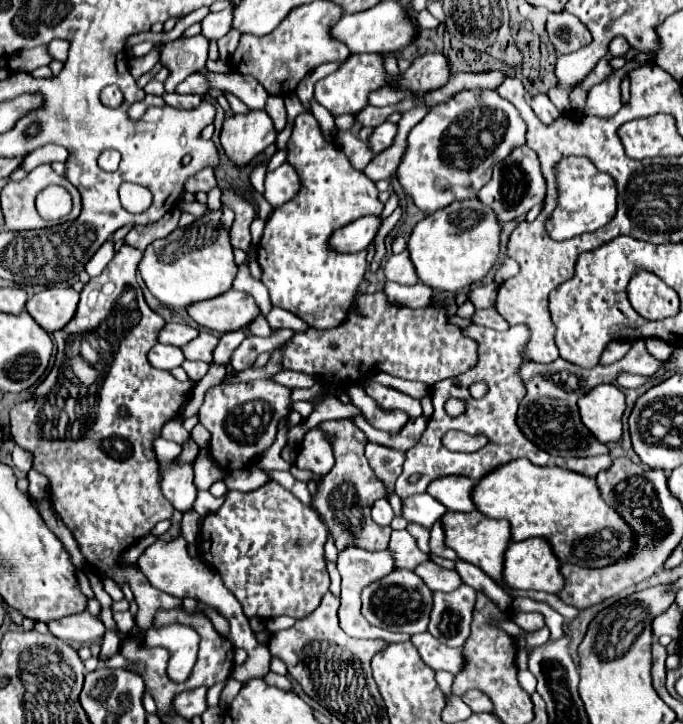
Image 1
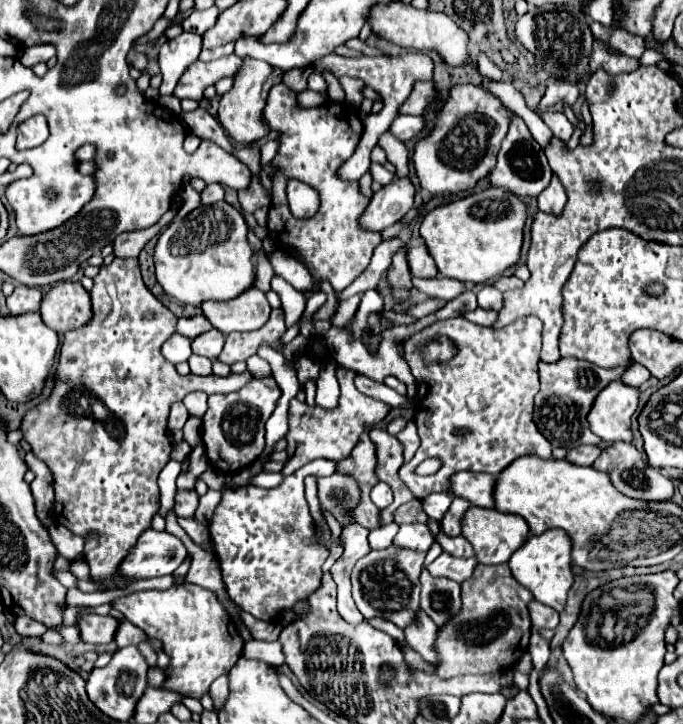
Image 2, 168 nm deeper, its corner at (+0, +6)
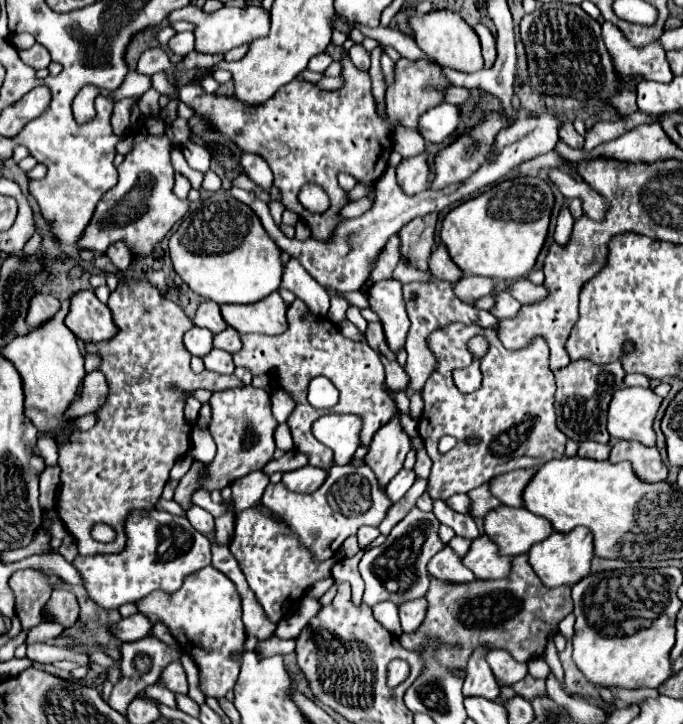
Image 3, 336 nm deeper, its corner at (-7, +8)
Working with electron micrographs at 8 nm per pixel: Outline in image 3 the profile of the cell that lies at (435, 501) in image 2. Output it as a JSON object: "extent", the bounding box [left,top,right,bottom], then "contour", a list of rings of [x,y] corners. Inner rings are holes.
{"extent":[446,494,470,512],"contour":[[[454,494],[454,496],[450,496],[450,500],[446,500],[446,504],[448,504],[452,510],[456,510],[456,512],[468,512],[470,500],[468,500],[466,494]]]}

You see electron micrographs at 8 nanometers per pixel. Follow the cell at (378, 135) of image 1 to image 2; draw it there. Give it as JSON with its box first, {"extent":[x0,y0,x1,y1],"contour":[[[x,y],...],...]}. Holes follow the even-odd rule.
{"extent":[391,114,425,142],"contour":[[[399,114],[391,124],[391,132],[403,142],[419,136],[423,130],[425,130],[425,120],[421,116],[403,116],[403,114]]]}

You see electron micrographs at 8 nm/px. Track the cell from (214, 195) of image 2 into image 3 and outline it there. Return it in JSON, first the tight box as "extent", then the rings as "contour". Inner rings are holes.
{"extent":[202,170,222,192],"contour":[[[208,170],[208,172],[204,174],[204,182],[202,182],[202,188],[204,188],[204,190],[208,190],[208,192],[218,192],[218,190],[222,188],[222,180],[216,176],[216,172]]]}

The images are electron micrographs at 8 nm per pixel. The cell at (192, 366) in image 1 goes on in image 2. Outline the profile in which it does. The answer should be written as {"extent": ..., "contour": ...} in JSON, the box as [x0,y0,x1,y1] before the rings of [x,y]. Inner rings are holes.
{"extent":[189,354,213,376],"contour":[[[193,354],[193,356],[189,358],[189,366],[191,366],[191,372],[193,372],[193,374],[203,374],[203,376],[207,376],[207,374],[211,374],[213,362],[211,362],[209,358],[205,358],[205,356]]]}

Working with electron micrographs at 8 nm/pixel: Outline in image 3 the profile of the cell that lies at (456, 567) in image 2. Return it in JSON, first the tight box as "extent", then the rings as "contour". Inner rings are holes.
{"extent":[462,536,512,580],"contour":[[[480,536],[480,540],[474,540],[466,556],[462,556],[462,564],[468,570],[472,570],[478,580],[508,576],[510,560],[512,558],[508,556],[500,556],[496,544],[492,544],[486,536]]]}

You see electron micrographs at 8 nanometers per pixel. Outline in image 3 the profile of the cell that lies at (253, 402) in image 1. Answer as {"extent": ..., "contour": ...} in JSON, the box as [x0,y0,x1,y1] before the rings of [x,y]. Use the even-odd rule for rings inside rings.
{"extent":[174,386,276,510],"contour":[[[240,386],[240,388],[232,388],[232,390],[220,390],[214,392],[210,398],[210,408],[212,408],[212,422],[210,422],[210,434],[218,446],[216,458],[208,464],[208,478],[202,480],[202,472],[204,472],[204,464],[194,460],[190,472],[180,480],[174,500],[186,510],[192,500],[192,492],[196,488],[206,488],[206,490],[222,490],[224,486],[232,484],[234,480],[246,476],[252,470],[262,468],[264,464],[268,464],[268,460],[272,460],[272,454],[276,450],[274,444],[274,432],[276,432],[276,418],[272,414],[272,402],[270,402],[270,394],[262,388],[254,388],[254,386]]]}

